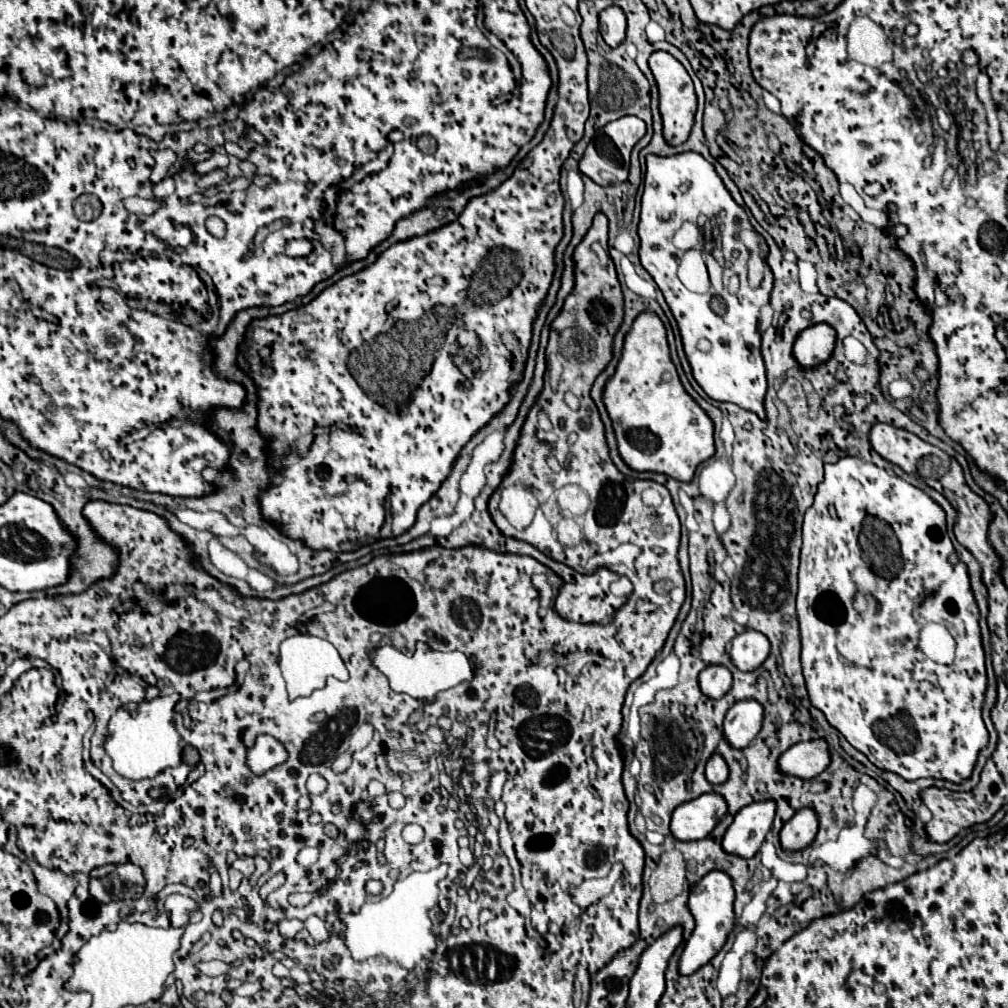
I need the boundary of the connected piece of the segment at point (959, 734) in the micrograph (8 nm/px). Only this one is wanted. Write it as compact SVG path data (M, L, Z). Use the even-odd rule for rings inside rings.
M841 457L837 463L827 463L825 465L825 479L823 479L823 483L819 483L819 487L817 487L817 493L815 493L815 499L813 499L813 505L805 511L805 517L803 517L803 545L801 545L801 557L799 557L799 591L797 591L797 619L799 619L799 633L801 633L801 667L803 667L803 677L805 677L805 685L807 685L807 693L809 693L809 701L811 701L811 705L815 707L815 709L819 709L823 715L825 715L825 719L827 719L827 723L831 725L831 727L835 727L849 743L851 743L851 747L855 747L857 751L861 751L875 767L879 767L879 769L883 769L883 771L891 771L891 773L895 773L895 775L899 775L899 777L903 777L905 781L915 781L915 779L923 779L923 777L933 777L933 779L947 779L947 781L953 781L953 783L961 783L961 781L965 781L965 779L969 779L971 777L971 771L973 771L973 767L975 767L975 761L977 761L977 755L979 755L979 751L987 745L987 741L989 741L989 733L987 733L987 729L985 729L985 723L983 723L983 719L981 719L981 707L983 707L983 701L985 701L985 692L987 689L987 674L985 667L985 653L982 645L981 633L979 633L979 609L977 609L977 603L975 603L975 597L973 597L973 591L971 591L971 585L969 585L969 573L967 573L967 565L965 563L961 563L959 559L953 559L955 557L955 549L953 549L953 543L951 543L951 539L949 539L949 535L947 535L947 523L945 523L945 511L925 493L925 491L921 491L921 489L917 489L917 487L913 487L913 485L909 485L907 481L903 481L903 479L899 479L897 475L893 475L893 473L887 473L885 469L879 469L877 465L873 465L873 463L867 463L867 461L863 461L863 459L859 459L859 457ZM867 519L881 519L881 521L885 521L885 523L867 523ZM851 571L853 571L853 581L857 583L857 587L859 587L859 591L857 593L865 593L865 599L867 599L867 609L865 611L855 611L855 607L853 607L853 597L855 597L855 585L853 585L853 581L851 581ZM925 623L941 623L941 625L945 625L947 627L947 631L953 635L953 639L955 639L955 643L957 643L957 651L955 651L955 661L951 663L951 665L937 665L937 663L933 663L931 659L927 659L921 651L919 651L919 647L917 647L917 641L919 641L919 627L923 627Z

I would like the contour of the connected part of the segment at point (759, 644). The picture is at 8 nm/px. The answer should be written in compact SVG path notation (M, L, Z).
M749 629L731 641L729 657L737 669L753 671L767 659L769 649L771 649L771 645L769 645L767 637L763 633Z

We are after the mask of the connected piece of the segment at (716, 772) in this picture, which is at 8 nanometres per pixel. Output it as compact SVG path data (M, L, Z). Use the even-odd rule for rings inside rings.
M713 755L713 757L707 761L705 775L707 775L707 781L713 783L713 785L725 783L725 781L727 781L727 775L729 775L729 769L727 769L725 759L723 759L721 755Z

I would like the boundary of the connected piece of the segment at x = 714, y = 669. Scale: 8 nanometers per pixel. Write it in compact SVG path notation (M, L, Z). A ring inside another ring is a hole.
M709 665L699 673L699 687L709 699L721 699L731 689L731 673L721 665Z

